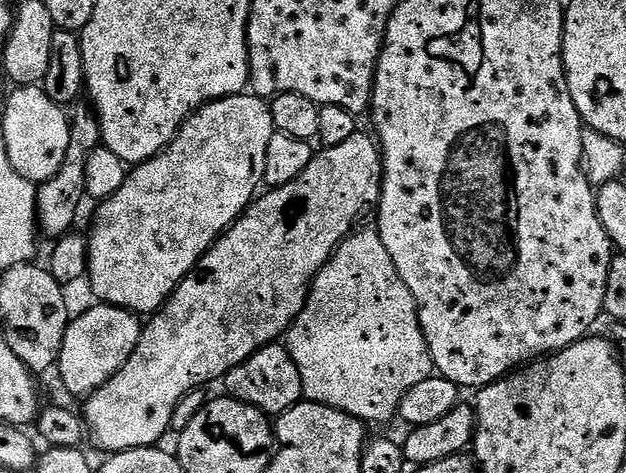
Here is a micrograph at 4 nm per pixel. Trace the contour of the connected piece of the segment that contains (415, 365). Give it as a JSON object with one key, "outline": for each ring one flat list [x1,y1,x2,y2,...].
{"outline":[[374,229,361,230,351,233,339,245,333,252,331,259,323,265,321,272,315,277,315,281,311,284,311,290,307,294,305,308,286,332,285,345,289,356,293,356,293,364,297,364,297,372,301,372,301,388,306,401,325,404,329,408,337,408,349,416,359,418,365,424,372,424,371,422,387,422,391,417,394,419,398,415,401,400,405,400,405,392,409,392,409,388,413,388,413,384,421,384,421,380,432,377,433,367,431,353,419,323,419,309,413,300,413,292,409,292,405,280,401,280,401,276,397,272,397,264,393,264,393,256,389,256,379,233]]}

